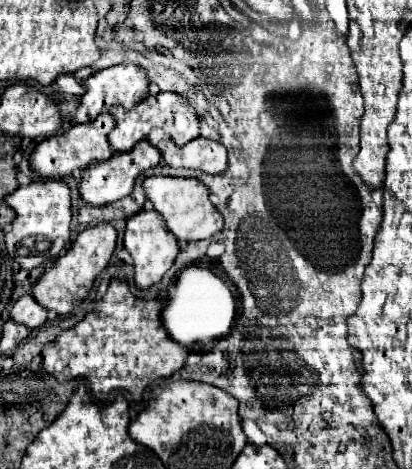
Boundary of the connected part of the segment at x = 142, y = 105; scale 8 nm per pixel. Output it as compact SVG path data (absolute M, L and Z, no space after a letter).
M159 92L157 96L149 96L145 100L141 100L135 108L131 110L125 110L125 108L115 108L111 110L119 122L119 126L109 134L109 142L111 146L117 150L117 152L127 152L127 150L133 150L133 146L147 138L147 134L153 130L153 128L163 128L167 134L171 134L171 138L183 146L195 138L199 138L199 114L195 112L195 106L187 100L183 100L181 94L177 92Z

